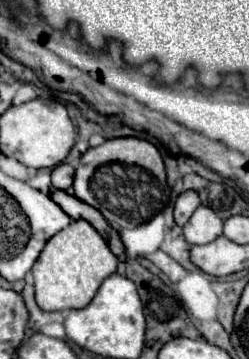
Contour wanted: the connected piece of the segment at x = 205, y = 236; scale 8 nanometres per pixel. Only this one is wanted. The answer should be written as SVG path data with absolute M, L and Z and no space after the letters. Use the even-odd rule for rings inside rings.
M200 205L184 225L184 237L192 245L206 245L222 235L223 225L223 220L210 207Z

